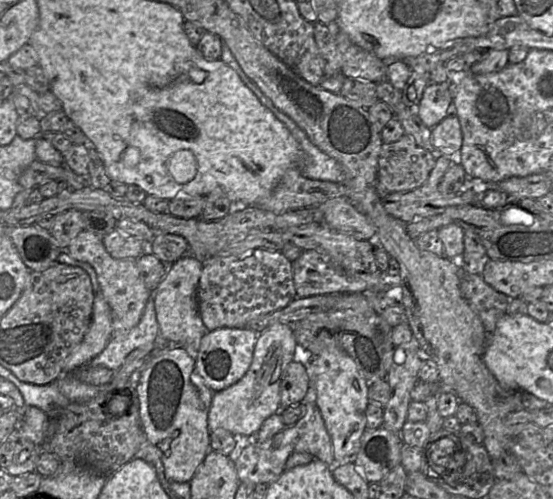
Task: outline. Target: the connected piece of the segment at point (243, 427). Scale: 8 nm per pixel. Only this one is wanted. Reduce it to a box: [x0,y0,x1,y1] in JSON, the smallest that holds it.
[208,323,297,437]

